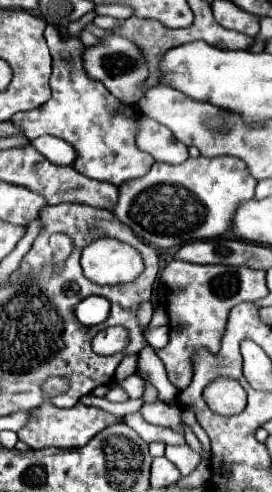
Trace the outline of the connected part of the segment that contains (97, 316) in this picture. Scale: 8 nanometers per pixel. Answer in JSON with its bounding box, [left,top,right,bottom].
[76,295,110,325]

